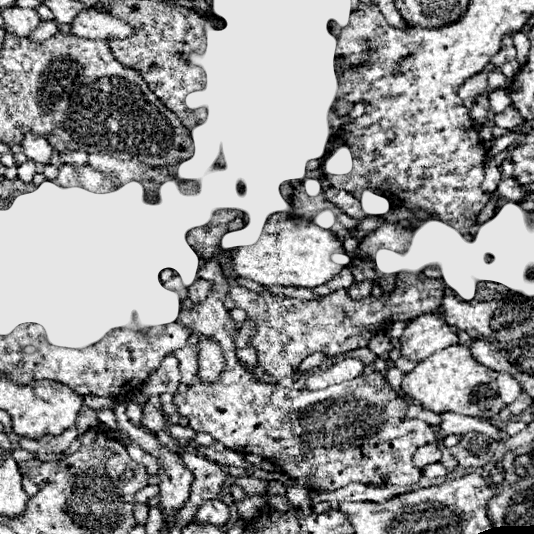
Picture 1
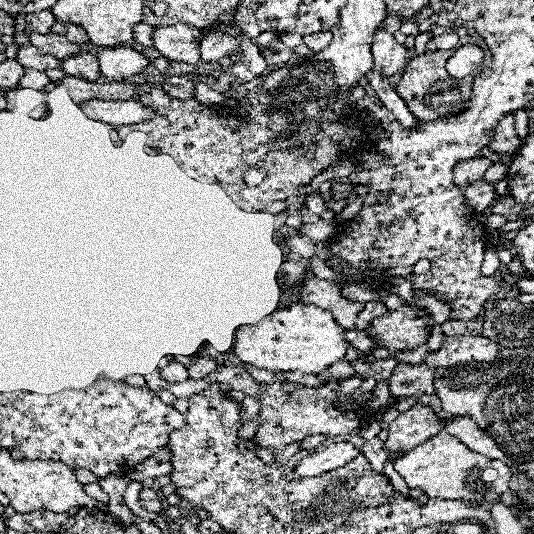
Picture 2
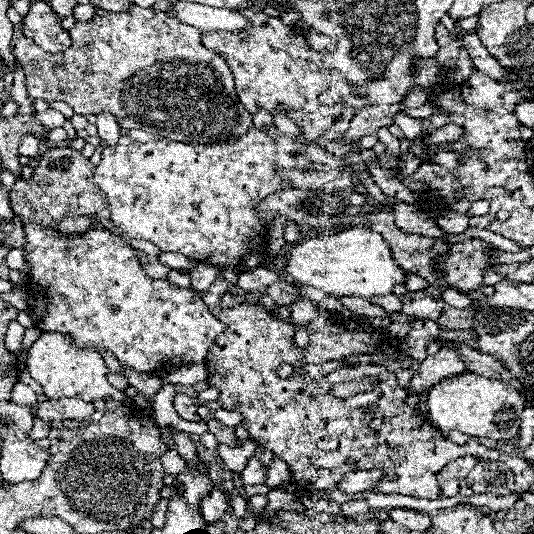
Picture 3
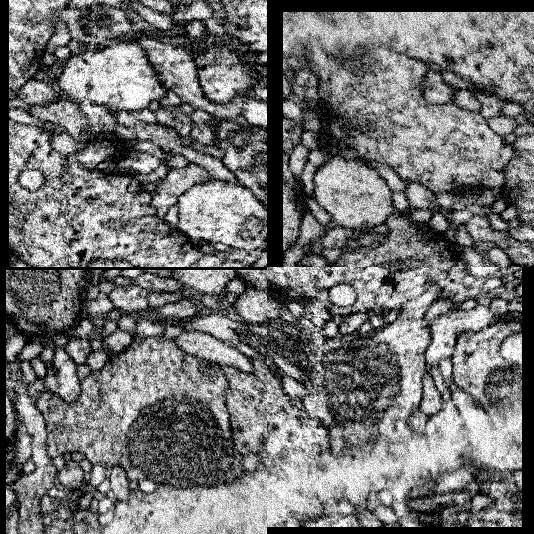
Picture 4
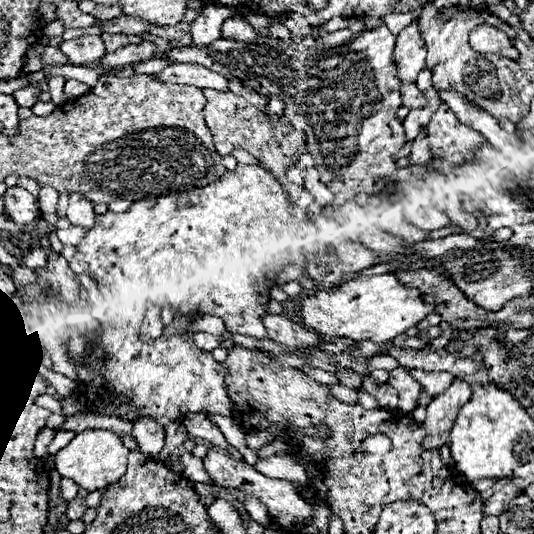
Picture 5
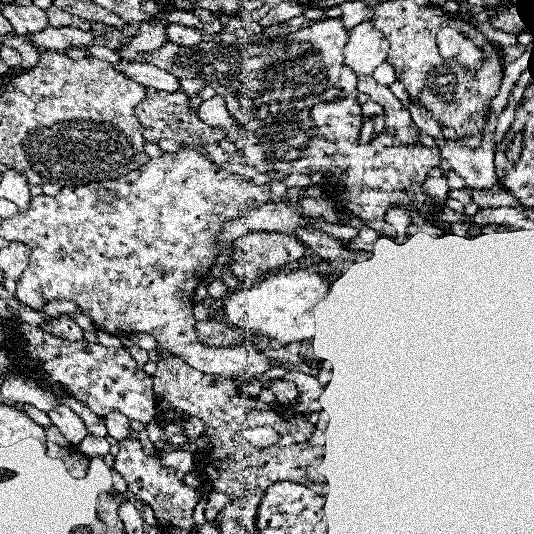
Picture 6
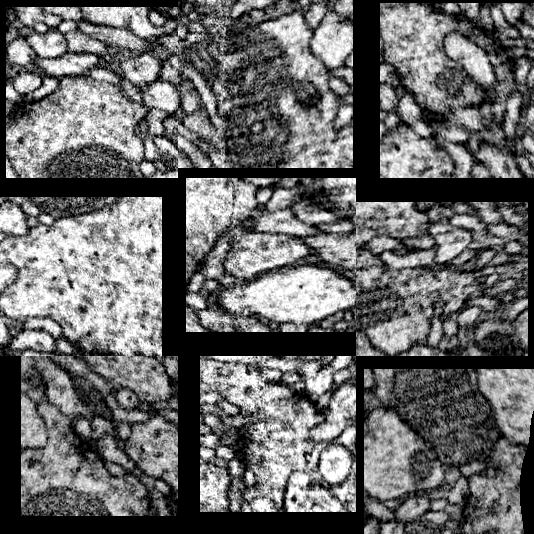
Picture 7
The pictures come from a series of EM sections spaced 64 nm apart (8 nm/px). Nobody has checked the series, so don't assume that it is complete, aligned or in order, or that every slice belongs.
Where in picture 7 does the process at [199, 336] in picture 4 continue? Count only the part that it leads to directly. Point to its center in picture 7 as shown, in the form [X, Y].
[159, 95]

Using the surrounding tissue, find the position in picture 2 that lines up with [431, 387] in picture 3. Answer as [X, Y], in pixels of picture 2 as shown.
[395, 451]

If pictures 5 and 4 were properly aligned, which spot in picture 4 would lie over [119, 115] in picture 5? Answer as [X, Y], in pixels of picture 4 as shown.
[154, 379]

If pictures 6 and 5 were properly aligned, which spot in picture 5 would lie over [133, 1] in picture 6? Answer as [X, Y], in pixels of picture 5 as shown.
[184, 5]

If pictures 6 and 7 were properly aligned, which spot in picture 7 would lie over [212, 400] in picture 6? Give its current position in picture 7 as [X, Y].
[230, 385]

